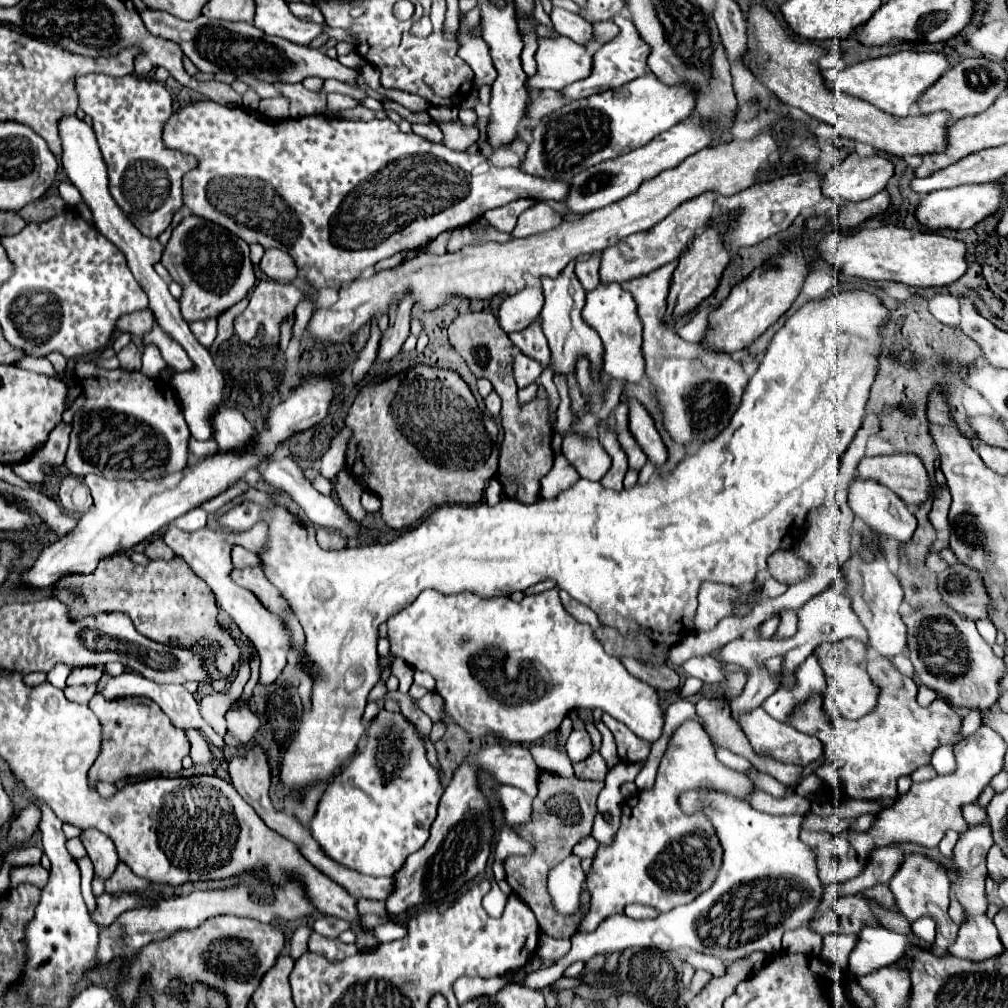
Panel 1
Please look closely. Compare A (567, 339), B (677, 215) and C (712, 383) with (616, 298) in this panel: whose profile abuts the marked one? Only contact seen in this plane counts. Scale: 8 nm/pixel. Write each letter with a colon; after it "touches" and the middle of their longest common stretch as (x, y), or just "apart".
A: touches (593, 328)
B: touches (609, 282)
C: touches (638, 313)

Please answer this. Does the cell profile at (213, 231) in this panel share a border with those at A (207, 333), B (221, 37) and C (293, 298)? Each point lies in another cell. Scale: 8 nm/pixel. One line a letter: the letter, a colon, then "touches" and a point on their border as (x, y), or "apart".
A: touches (203, 319)
B: apart
C: touches (253, 286)

